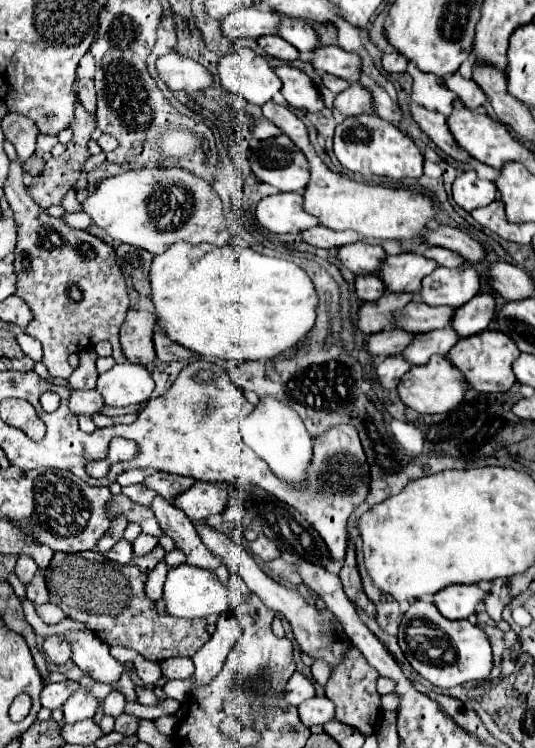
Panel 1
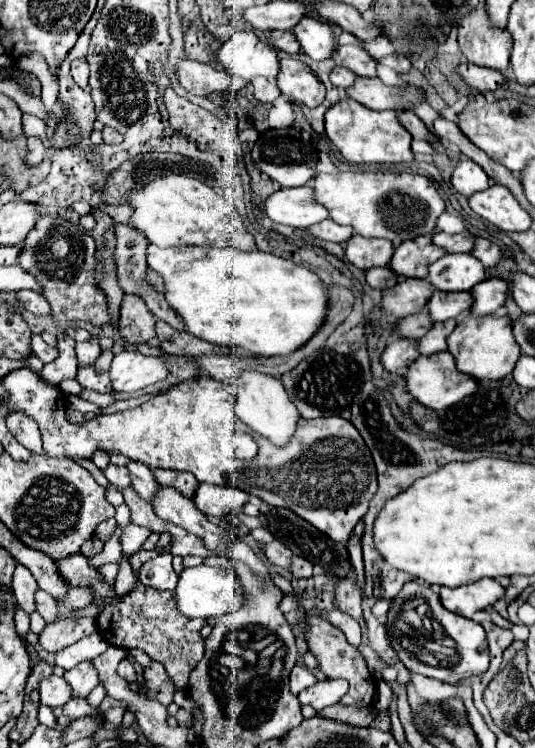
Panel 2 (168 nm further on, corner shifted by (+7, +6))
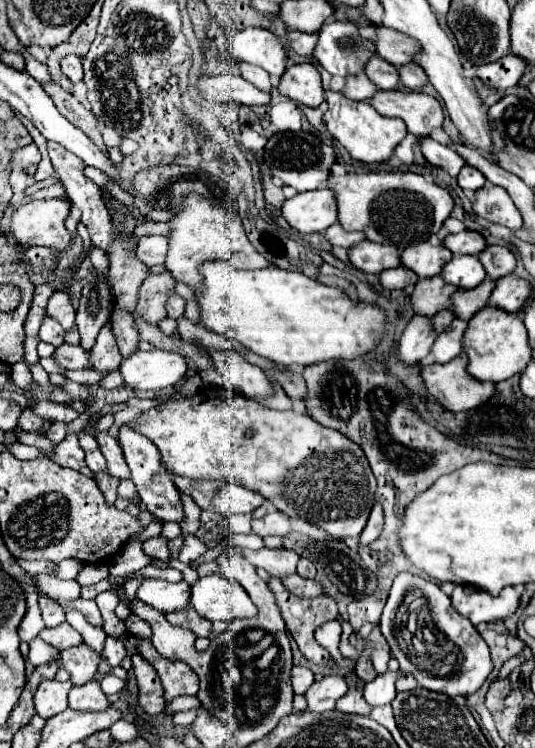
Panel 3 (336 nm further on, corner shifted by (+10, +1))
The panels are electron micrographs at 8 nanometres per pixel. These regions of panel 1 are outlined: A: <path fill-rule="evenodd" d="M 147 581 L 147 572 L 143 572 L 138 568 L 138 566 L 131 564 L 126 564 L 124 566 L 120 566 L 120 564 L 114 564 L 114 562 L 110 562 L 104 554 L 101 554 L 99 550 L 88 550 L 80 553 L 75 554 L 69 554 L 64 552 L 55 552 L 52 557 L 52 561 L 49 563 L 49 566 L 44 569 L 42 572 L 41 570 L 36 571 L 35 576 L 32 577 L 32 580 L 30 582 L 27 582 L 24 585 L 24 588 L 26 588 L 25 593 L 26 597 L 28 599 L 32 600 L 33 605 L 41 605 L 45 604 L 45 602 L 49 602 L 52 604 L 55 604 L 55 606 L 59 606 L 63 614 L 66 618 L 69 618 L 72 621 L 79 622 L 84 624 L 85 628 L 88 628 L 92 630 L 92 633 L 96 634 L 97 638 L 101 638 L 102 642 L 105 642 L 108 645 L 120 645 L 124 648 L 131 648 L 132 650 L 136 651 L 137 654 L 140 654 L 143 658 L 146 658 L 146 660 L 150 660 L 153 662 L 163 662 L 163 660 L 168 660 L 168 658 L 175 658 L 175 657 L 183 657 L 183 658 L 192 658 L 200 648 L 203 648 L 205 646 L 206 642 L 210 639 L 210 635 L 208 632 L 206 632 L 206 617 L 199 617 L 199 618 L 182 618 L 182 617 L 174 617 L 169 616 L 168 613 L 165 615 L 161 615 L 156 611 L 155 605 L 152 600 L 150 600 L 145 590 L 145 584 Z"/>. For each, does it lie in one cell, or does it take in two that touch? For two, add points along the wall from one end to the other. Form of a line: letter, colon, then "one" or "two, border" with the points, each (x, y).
A: two, border (42, 572), (45, 587), (49, 601)

